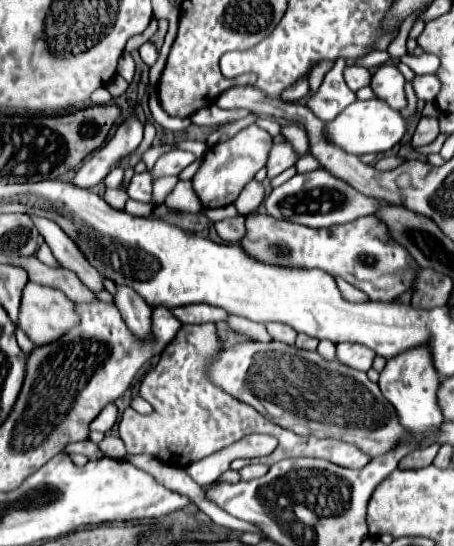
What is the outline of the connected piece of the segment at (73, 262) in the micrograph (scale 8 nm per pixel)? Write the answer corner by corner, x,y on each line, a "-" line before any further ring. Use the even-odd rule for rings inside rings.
34,218
34,224
38,224
38,232
44,236
46,244
50,246
56,260
62,264
62,268
68,268
78,274
78,278
92,290
102,290
102,278
98,270
86,260
78,244
52,220
46,218

